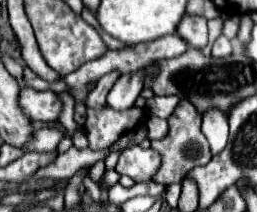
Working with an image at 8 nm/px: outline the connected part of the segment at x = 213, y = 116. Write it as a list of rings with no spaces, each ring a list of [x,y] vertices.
[[[208,111],[202,117],[202,133],[210,143],[212,155],[218,155],[228,141],[228,119],[220,111]]]

